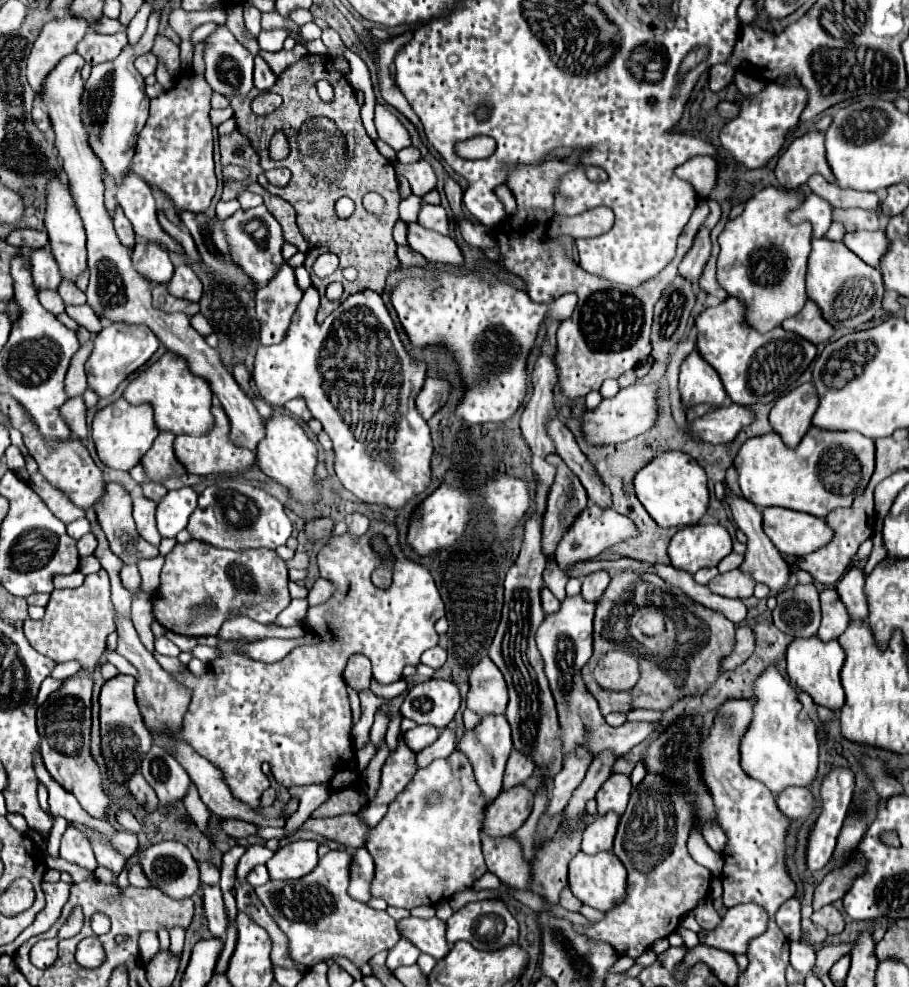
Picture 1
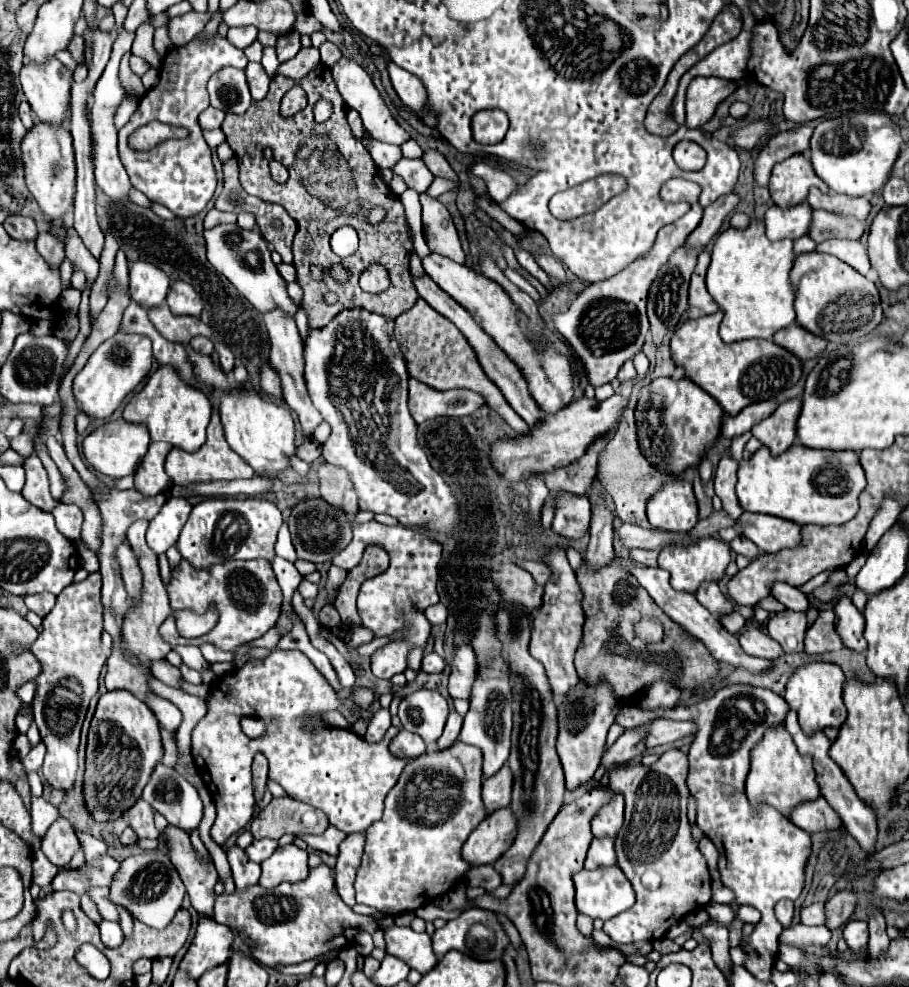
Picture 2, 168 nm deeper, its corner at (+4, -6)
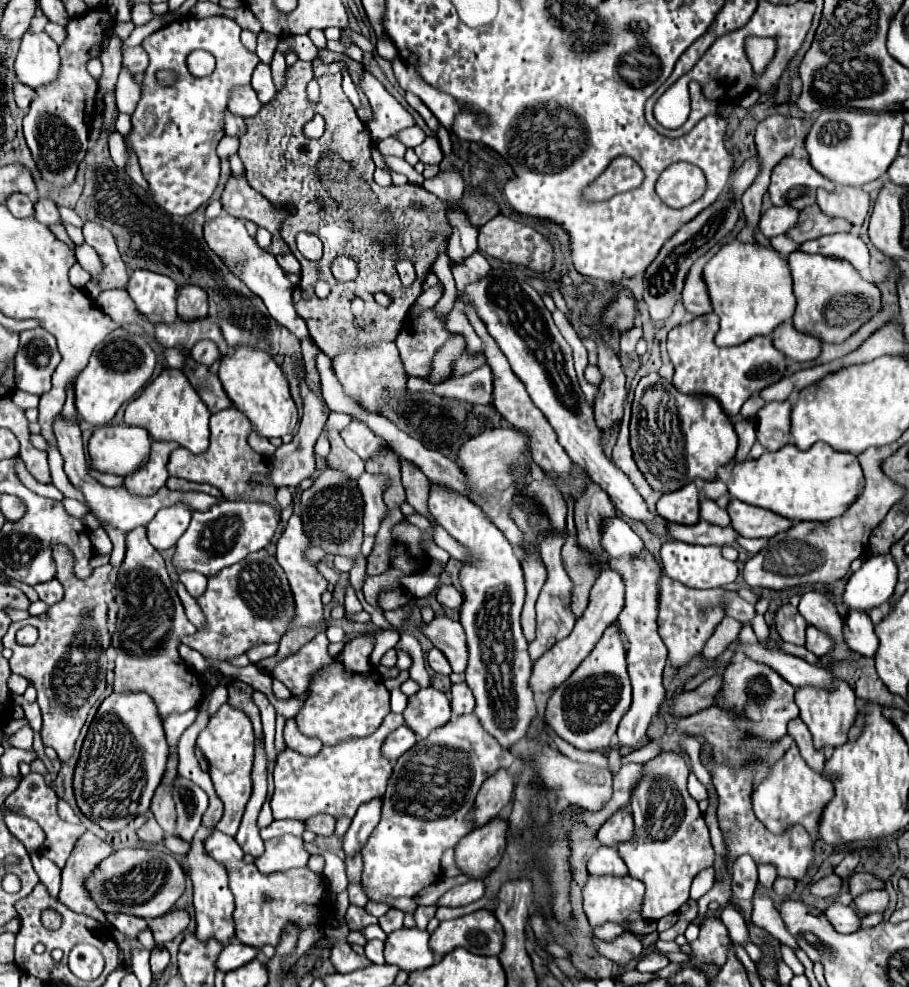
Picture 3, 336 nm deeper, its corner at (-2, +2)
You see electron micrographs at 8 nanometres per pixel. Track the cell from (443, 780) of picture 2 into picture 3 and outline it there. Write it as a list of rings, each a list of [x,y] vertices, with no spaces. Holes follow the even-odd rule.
[[[475,713],[457,717],[447,725],[435,729],[427,739],[421,739],[413,745],[403,757],[397,759],[393,775],[383,797],[383,813],[379,825],[373,829],[367,845],[361,849],[363,873],[361,885],[369,901],[383,903],[387,897],[417,897],[421,889],[431,883],[437,883],[441,877],[441,857],[449,847],[455,847],[457,841],[473,829],[473,823],[467,821],[467,815],[475,803],[475,795],[487,777],[497,769],[509,767],[515,757],[499,747],[499,743],[487,735],[475,717]]]

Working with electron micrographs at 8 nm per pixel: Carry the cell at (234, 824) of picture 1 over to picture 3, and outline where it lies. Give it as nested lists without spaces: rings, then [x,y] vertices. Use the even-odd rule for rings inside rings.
[[[313,815],[305,821],[305,829],[313,831],[315,835],[331,835],[335,829],[335,817],[331,815]]]

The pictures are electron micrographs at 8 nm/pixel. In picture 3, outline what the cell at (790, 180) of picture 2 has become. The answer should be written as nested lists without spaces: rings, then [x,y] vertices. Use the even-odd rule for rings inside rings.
[[[783,157],[773,169],[769,195],[773,205],[791,205],[803,209],[815,203],[815,191],[819,187],[835,191],[835,183],[817,173],[809,159]]]

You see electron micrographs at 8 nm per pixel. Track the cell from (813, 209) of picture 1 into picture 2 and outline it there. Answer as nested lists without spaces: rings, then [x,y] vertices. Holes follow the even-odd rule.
[[[801,203],[791,209],[771,207],[765,213],[765,233],[771,241],[779,239],[799,239],[809,231],[813,209],[807,203]]]

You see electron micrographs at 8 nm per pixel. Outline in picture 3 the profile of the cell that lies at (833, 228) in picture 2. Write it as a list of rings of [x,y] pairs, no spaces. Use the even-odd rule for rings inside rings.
[[[811,205],[805,207],[799,215],[799,223],[787,233],[791,239],[803,243],[809,239],[819,239],[823,235],[831,235],[831,233],[849,233],[853,231],[851,223],[847,223],[845,219],[833,219],[829,215],[823,215],[823,211],[819,211],[819,205]]]

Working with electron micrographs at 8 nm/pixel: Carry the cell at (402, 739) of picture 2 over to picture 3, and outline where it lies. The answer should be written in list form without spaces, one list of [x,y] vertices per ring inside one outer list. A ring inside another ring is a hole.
[[[403,725],[403,727],[399,727],[397,731],[393,731],[393,733],[385,739],[385,743],[383,743],[383,755],[385,755],[387,759],[395,761],[395,759],[399,759],[405,751],[409,751],[409,747],[413,747],[415,743],[417,743],[417,735],[415,735],[407,725]]]

